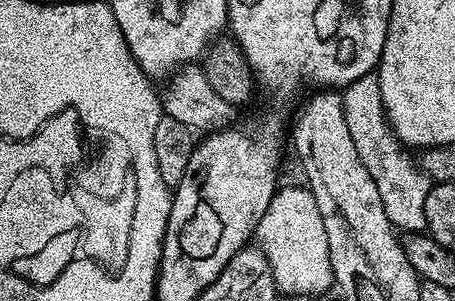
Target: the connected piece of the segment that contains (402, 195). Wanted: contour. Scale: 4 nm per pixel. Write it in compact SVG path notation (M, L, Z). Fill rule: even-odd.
M370 72L357 78L357 82L342 89L341 95L343 106L347 109L347 125L351 127L353 134L353 146L357 146L357 154L361 154L365 170L369 170L373 182L377 182L377 190L381 193L381 206L385 206L385 218L389 218L392 228L400 233L426 233L425 198L429 198L433 181L423 173L412 153L400 144L388 124L387 112L381 102L378 75Z

